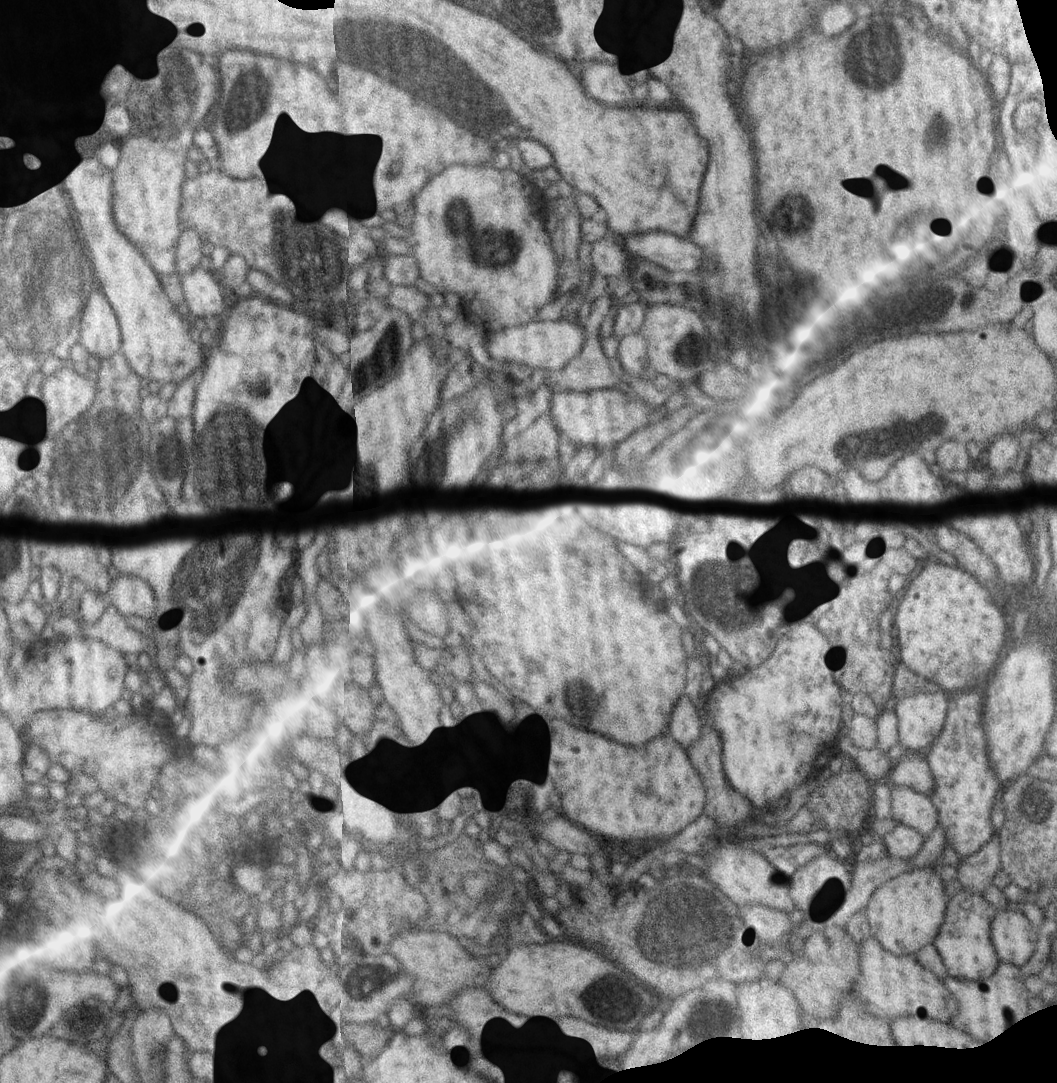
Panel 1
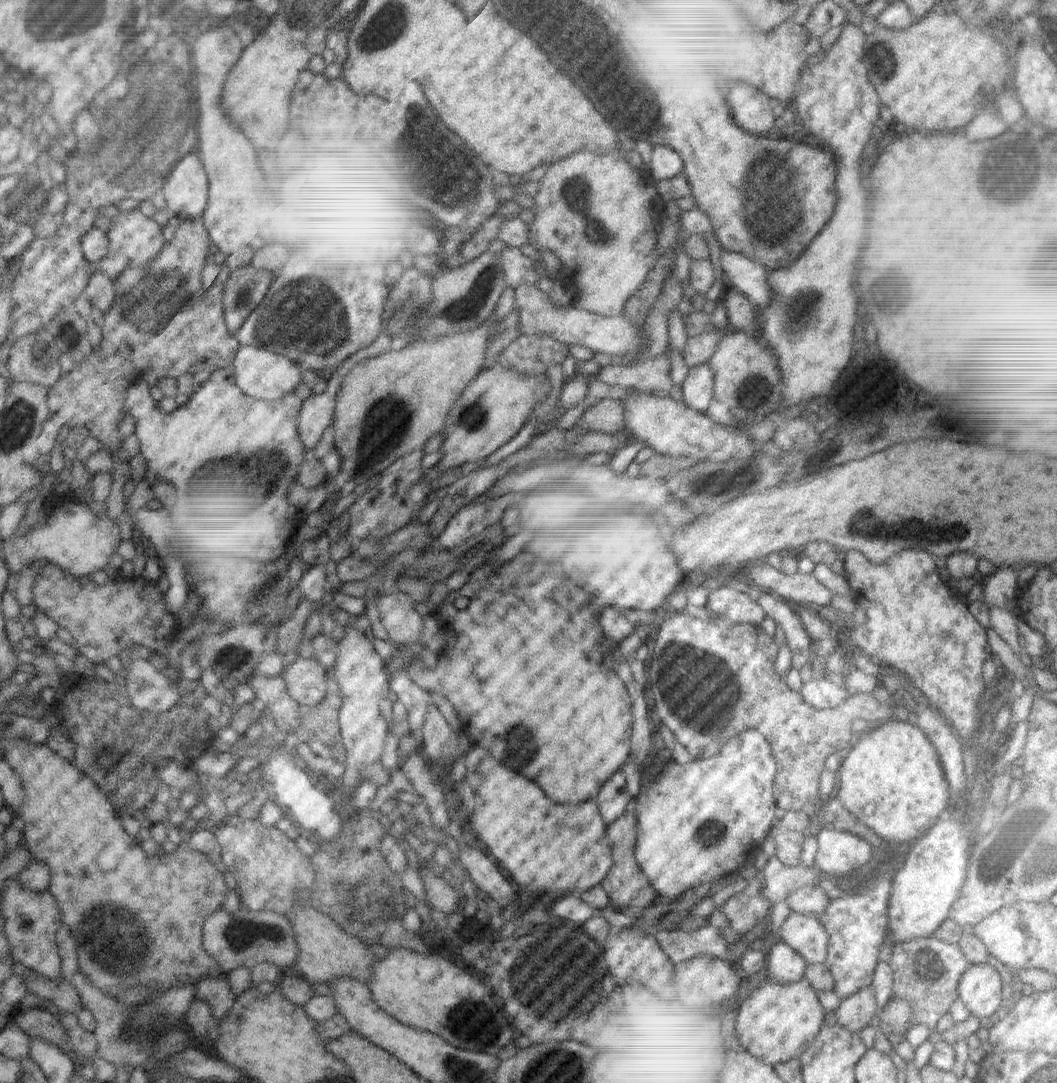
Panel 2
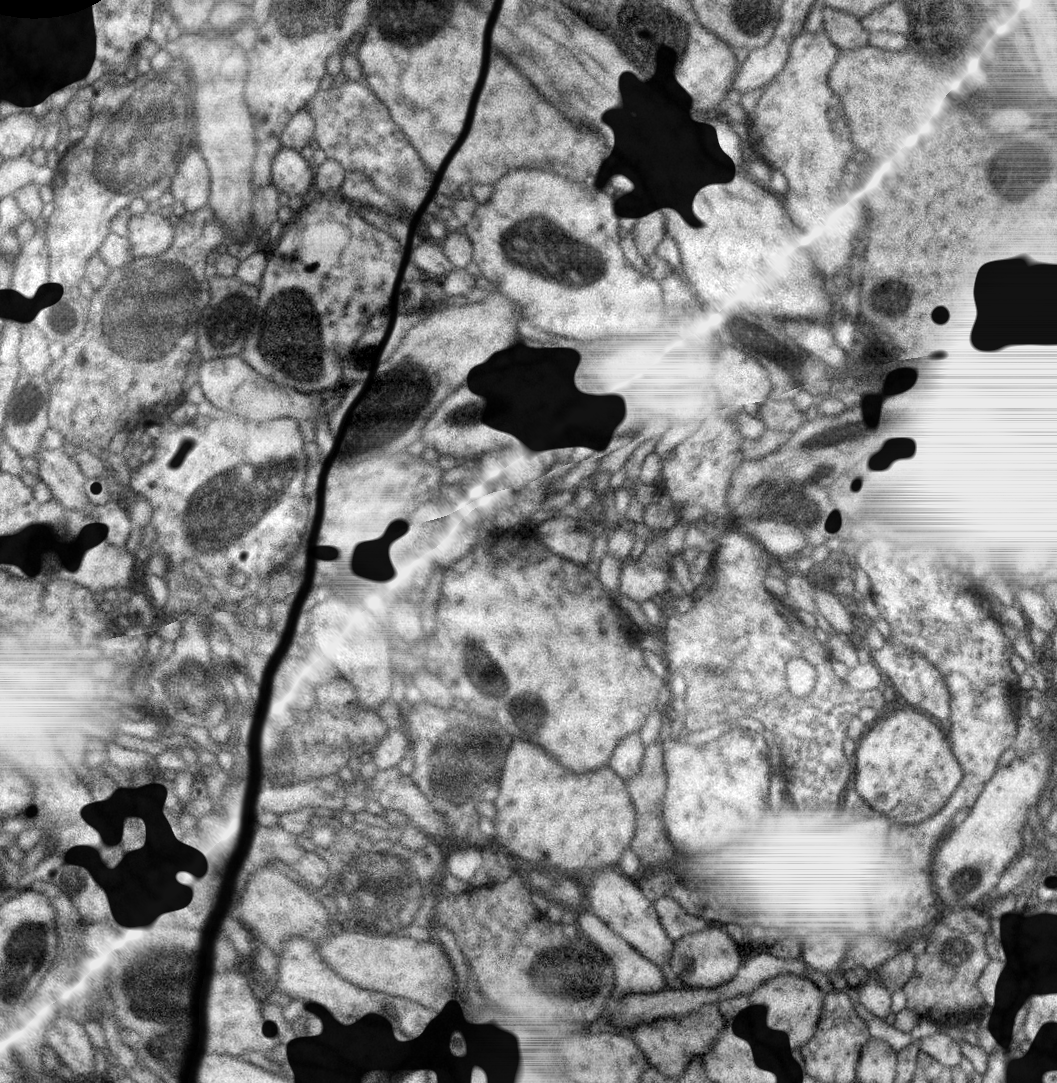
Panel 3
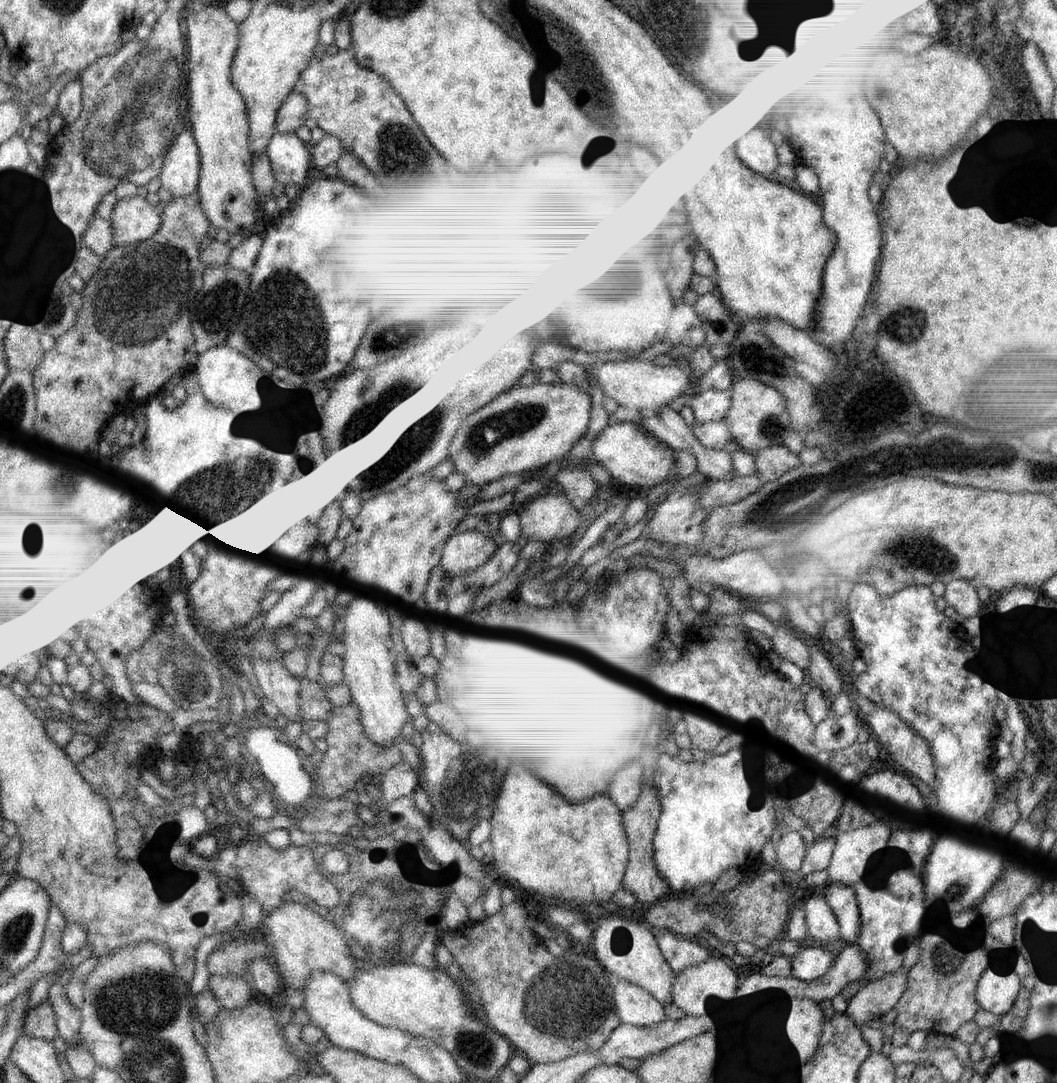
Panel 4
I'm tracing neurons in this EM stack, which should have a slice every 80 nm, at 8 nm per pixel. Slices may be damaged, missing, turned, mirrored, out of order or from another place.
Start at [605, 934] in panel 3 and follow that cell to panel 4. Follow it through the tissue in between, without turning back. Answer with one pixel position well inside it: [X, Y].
[635, 1006]

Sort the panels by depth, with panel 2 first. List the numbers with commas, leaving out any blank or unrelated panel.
2, 1, 4, 3

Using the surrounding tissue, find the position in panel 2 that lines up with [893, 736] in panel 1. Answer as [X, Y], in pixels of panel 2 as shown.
[813, 858]

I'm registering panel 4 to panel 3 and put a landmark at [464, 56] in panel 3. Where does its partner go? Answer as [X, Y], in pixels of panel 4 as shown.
[462, 28]

